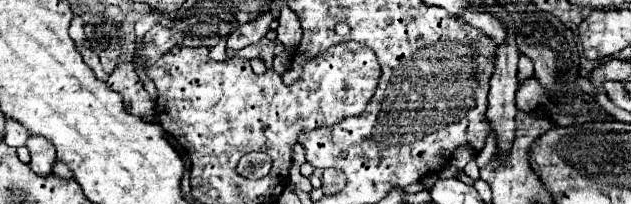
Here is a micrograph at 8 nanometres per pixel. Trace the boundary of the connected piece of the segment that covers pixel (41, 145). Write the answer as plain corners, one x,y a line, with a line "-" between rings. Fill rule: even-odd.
29,137
27,139
27,149
31,155
29,167
39,173
39,175
49,175
53,161
55,161
55,149
45,137

